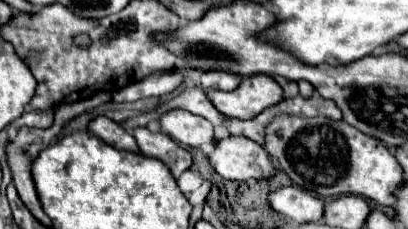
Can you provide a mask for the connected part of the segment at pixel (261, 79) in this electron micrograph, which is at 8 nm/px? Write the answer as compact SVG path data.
M254 74L244 78L232 92L210 90L206 96L228 118L250 120L262 110L280 104L284 100L284 90L272 76Z

